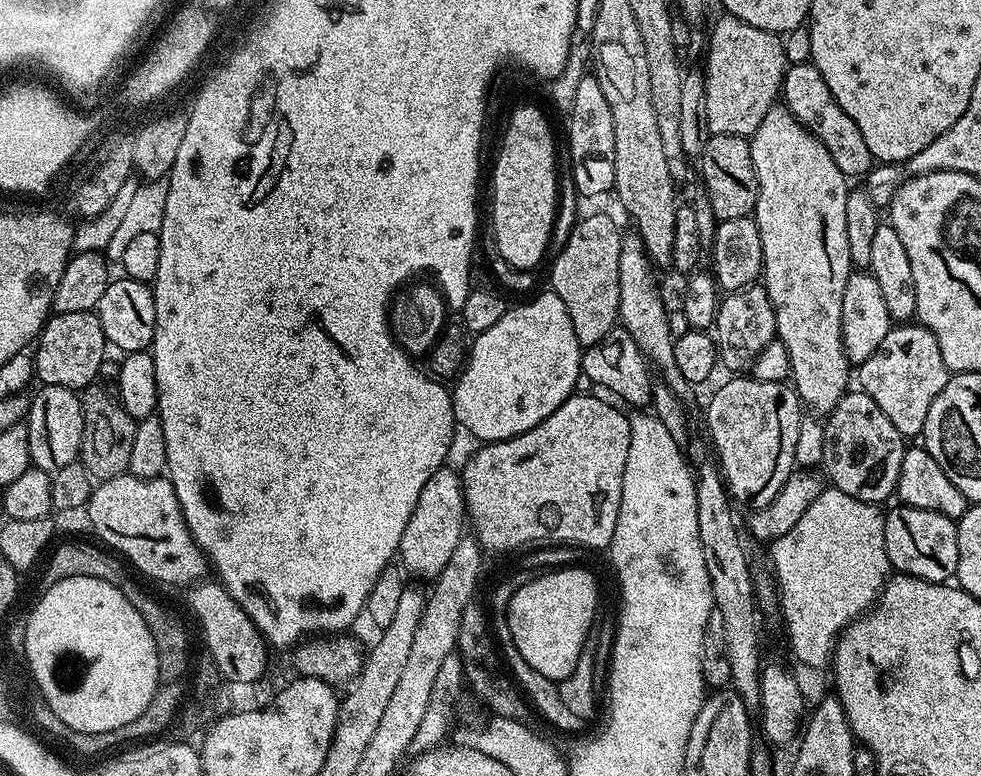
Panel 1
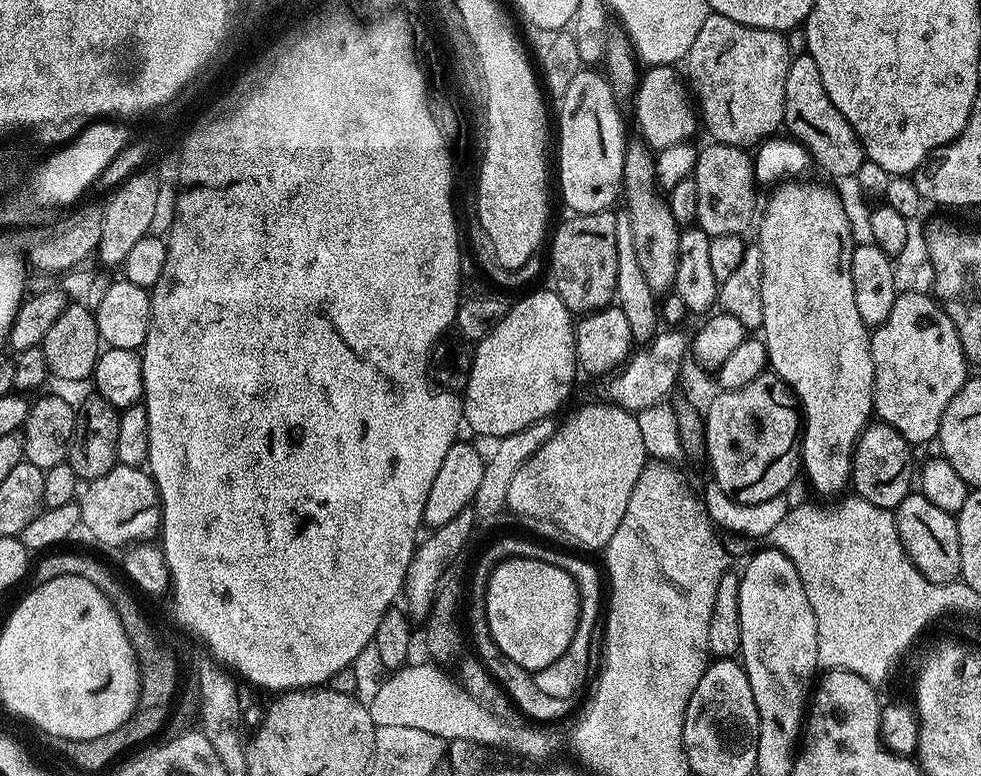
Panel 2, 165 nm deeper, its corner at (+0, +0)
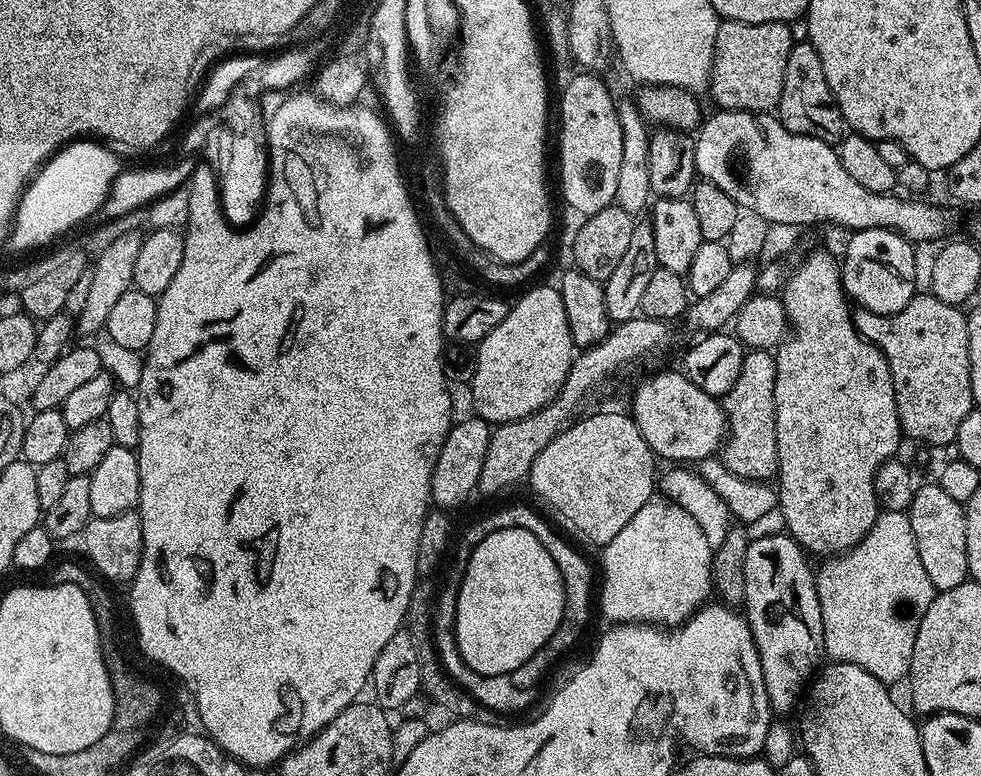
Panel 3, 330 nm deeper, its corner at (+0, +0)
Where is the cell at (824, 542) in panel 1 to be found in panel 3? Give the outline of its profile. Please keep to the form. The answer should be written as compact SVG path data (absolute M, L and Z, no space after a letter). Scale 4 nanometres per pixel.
M881 511L862 542L821 564L815 573L816 593L827 659L858 666L885 686L901 683L908 675L922 614L937 594L918 558L907 512Z

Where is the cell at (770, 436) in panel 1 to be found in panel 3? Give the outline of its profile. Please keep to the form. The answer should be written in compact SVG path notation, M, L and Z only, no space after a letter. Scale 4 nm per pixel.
M768 350L745 351L738 382L722 397L726 439L722 445L722 459L726 470L738 478L768 482L777 475L778 434L774 410L774 378L776 358Z

